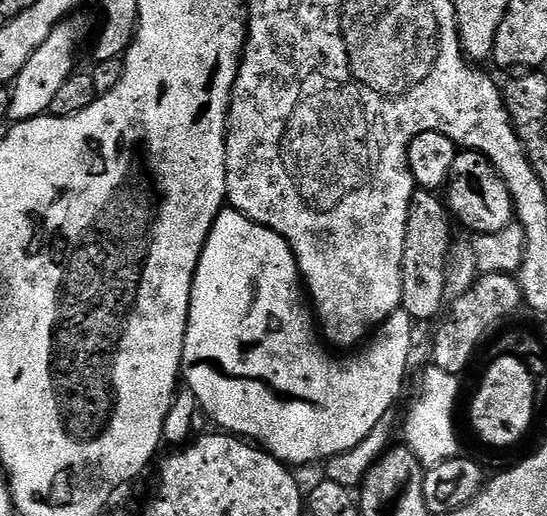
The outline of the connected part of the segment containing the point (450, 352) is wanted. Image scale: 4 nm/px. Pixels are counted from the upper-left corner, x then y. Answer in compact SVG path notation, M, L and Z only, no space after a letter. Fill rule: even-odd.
M480 274L476 283L464 294L455 299L456 302L447 311L448 319L444 326L436 330L436 343L432 346L431 361L442 372L450 372L457 376L463 375L468 361L476 354L476 349L484 342L484 337L499 324L503 318L508 318L519 306L522 306L522 295L519 281L510 274Z

